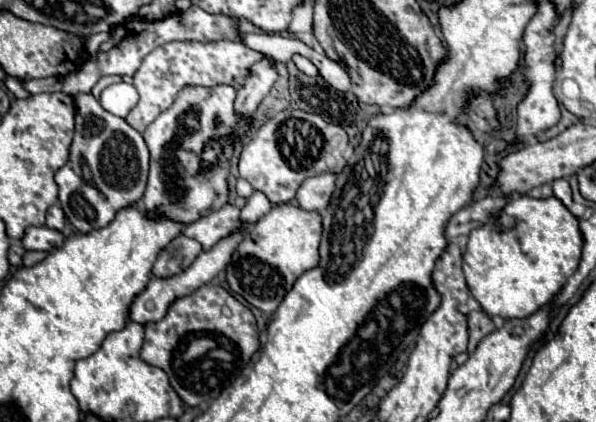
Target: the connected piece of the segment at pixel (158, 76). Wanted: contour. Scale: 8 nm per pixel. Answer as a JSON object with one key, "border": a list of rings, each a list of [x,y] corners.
{"border":[[[175,41],[175,43],[165,43],[163,47],[157,47],[151,51],[137,73],[133,75],[135,79],[135,89],[139,91],[139,103],[129,111],[125,117],[131,127],[137,131],[145,131],[147,125],[167,107],[171,107],[175,95],[181,91],[185,85],[231,85],[239,89],[243,85],[243,79],[247,77],[247,71],[255,59],[261,59],[263,55],[245,47],[243,43],[233,43],[233,41],[213,41],[213,43],[197,43],[197,41]]]}

